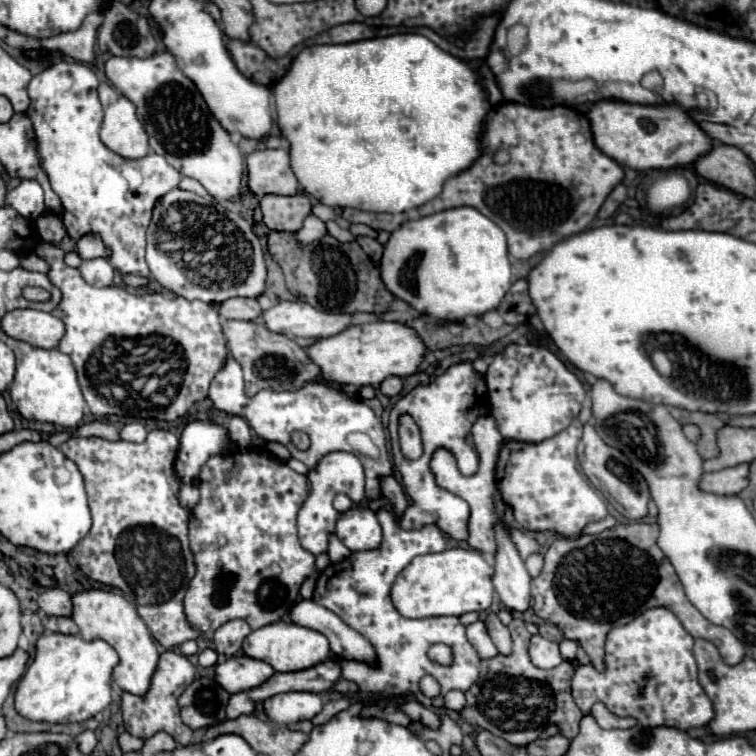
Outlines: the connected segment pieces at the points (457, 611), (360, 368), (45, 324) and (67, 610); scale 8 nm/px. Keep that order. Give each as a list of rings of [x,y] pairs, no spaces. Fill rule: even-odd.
[[[448,548],[438,554],[416,556],[396,578],[392,602],[406,618],[462,616],[466,612],[484,612],[492,604],[494,568],[472,548]]]
[[[374,322],[350,326],[344,332],[318,340],[308,348],[308,356],[322,368],[326,380],[334,380],[340,384],[374,386],[378,388],[388,376],[406,378],[418,370],[426,356],[428,348],[418,332],[400,322]]]
[[[12,310],[2,318],[2,330],[10,338],[36,348],[56,348],[64,336],[64,324],[56,316],[40,310]]]
[[[50,588],[40,594],[38,606],[48,616],[70,616],[72,614],[72,600],[70,594],[60,588]]]

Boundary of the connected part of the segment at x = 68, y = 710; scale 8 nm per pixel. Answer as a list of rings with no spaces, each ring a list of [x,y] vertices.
[[[48,632],[38,638],[34,662],[16,688],[16,710],[36,722],[84,722],[110,704],[112,670],[116,664],[118,654],[104,640],[82,640],[80,636]]]

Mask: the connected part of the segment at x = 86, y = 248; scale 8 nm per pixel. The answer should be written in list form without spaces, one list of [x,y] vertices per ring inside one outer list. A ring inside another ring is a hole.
[[[86,234],[84,238],[78,240],[78,246],[76,246],[76,252],[88,260],[88,258],[106,258],[110,256],[110,248],[106,248],[106,244],[102,242],[100,236],[94,236],[94,234]]]

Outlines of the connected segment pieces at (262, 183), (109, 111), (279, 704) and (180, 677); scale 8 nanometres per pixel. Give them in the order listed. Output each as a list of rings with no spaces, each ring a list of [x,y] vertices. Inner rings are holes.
[[[286,148],[254,150],[248,158],[248,186],[256,196],[264,194],[298,194],[298,180],[290,168],[290,152]]]
[[[108,82],[98,86],[98,94],[104,108],[104,122],[100,130],[102,142],[122,158],[146,156],[150,152],[148,136],[136,116],[134,104]]]
[[[286,692],[264,700],[264,714],[276,724],[294,724],[310,720],[322,710],[320,694],[312,692]]]
[[[170,650],[160,654],[160,660],[158,660],[158,666],[156,666],[156,672],[152,676],[148,692],[142,696],[136,696],[130,692],[122,694],[122,716],[124,716],[126,730],[138,738],[150,738],[156,732],[164,730],[178,744],[188,744],[192,738],[192,730],[186,728],[186,724],[182,724],[180,708],[178,708],[178,696],[194,680],[194,676],[196,676],[196,668],[192,666],[192,662],[186,656],[182,656],[178,652],[170,652]]]

